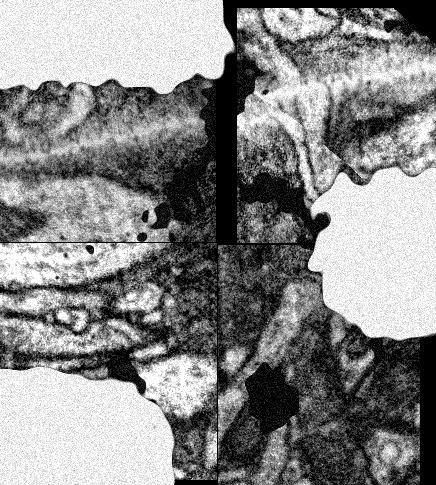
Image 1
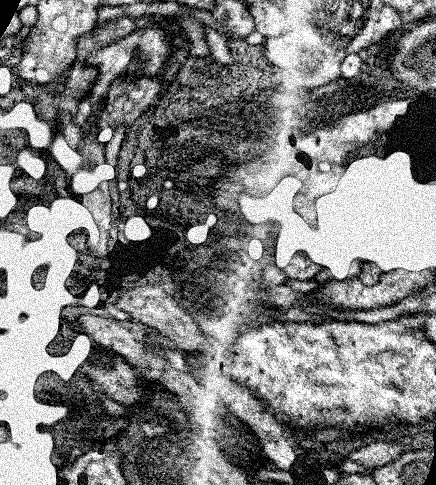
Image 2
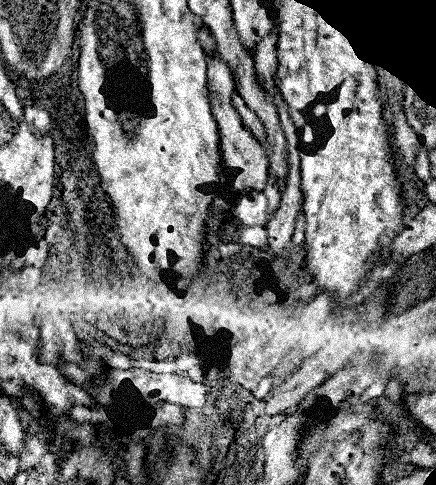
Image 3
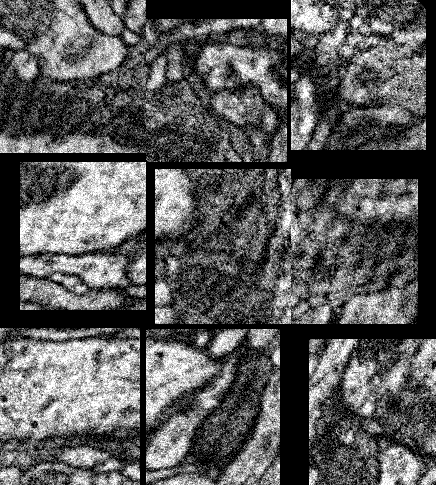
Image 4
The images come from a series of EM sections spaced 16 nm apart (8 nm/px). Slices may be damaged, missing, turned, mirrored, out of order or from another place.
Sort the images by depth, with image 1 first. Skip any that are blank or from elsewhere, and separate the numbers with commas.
1, 2, 4, 3

